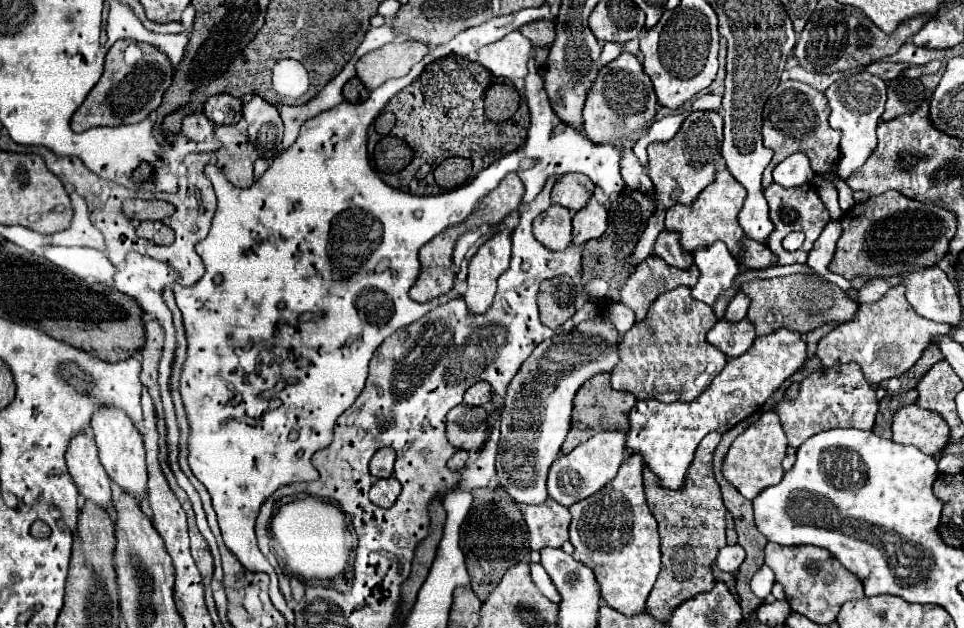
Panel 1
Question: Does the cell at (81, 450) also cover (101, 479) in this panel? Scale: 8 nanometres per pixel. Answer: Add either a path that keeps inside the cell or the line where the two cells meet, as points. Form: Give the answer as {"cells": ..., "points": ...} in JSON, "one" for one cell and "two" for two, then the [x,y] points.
{"cells":"one","points":[[87,466]]}

